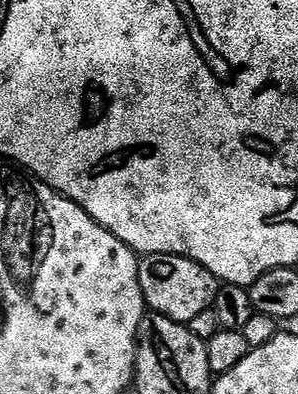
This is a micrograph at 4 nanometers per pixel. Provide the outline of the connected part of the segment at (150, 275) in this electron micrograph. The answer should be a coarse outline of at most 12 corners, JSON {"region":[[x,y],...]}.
{"region":[[179,255],[139,258],[147,308],[177,323],[211,310],[220,281]]}

